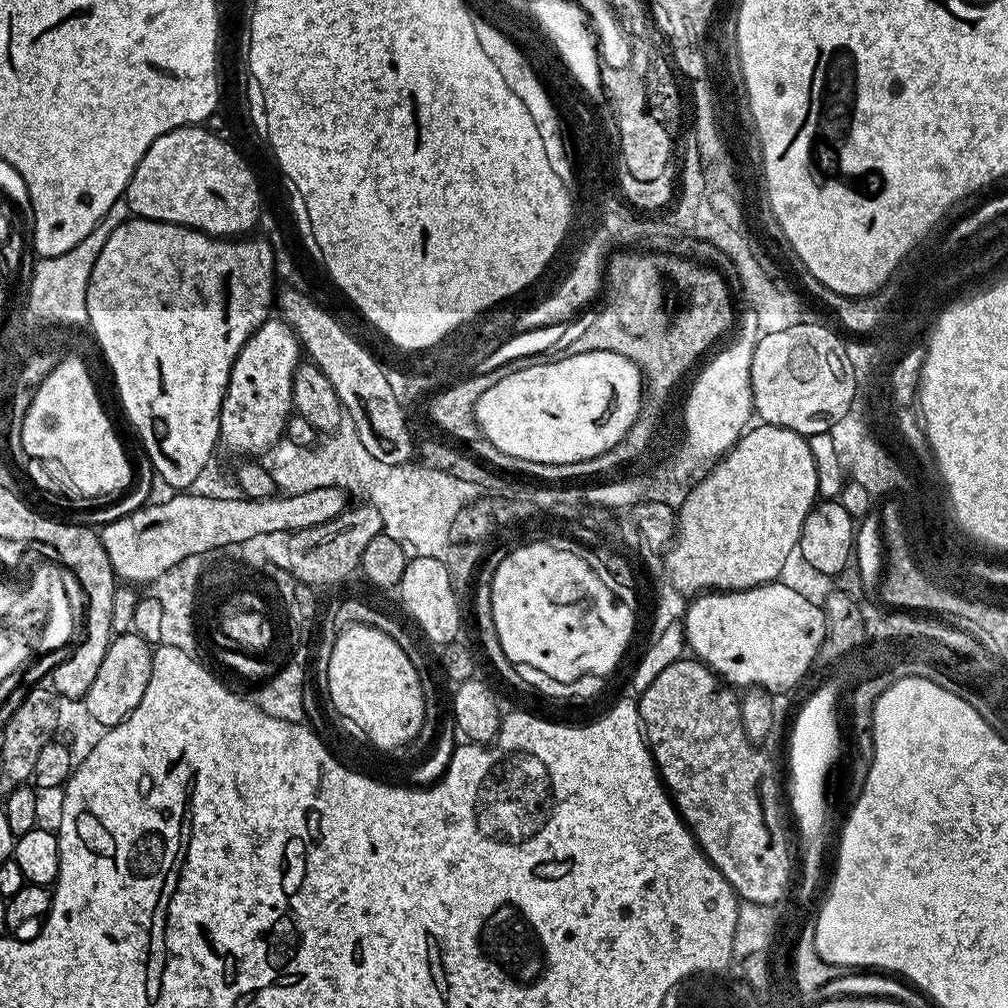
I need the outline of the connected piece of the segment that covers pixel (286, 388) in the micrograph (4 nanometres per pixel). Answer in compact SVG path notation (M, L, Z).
M269 318L265 320L255 334L242 346L242 350L238 354L238 358L234 358L234 366L230 370L230 378L226 386L226 394L222 398L222 410L220 411L220 438L219 443L224 444L232 452L237 452L240 458L252 458L255 452L264 454L269 451L273 446L281 443L282 437L285 435L288 427L288 417L293 415L294 409L292 407L292 375L296 373L296 368L302 363L302 347L301 343L297 340L297 336L292 332L290 325L286 324L280 318Z

